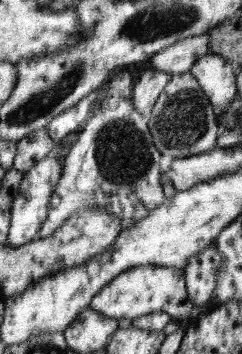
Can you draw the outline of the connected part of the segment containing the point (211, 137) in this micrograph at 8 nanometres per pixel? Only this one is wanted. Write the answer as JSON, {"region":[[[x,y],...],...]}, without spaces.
{"region":[[[190,72],[172,76],[162,95],[155,101],[147,120],[155,146],[161,154],[170,155],[173,159],[210,152],[218,145],[221,135],[214,106],[199,81]]]}

